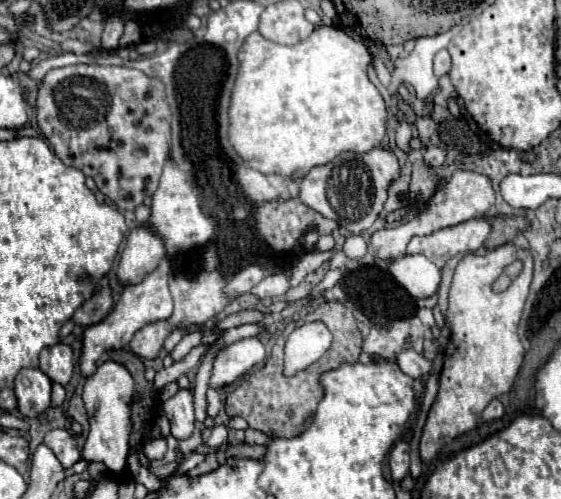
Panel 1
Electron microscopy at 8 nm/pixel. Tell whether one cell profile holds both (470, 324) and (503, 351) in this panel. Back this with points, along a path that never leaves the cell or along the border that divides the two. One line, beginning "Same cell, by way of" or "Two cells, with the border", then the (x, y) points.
Same cell, by way of (488, 340)

